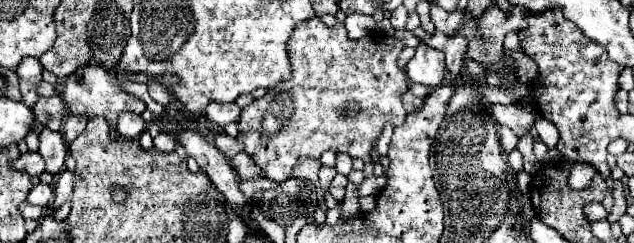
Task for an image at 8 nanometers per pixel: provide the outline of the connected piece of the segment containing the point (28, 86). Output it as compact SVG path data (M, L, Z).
M27 57L19 63L17 75L19 75L19 89L23 95L23 103L27 107L33 107L37 101L37 83L41 81L41 63L35 57Z

